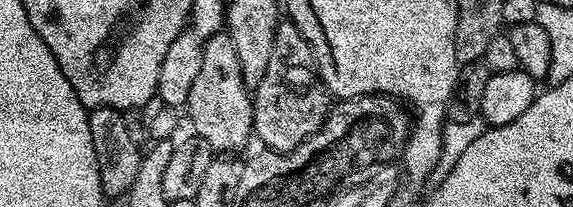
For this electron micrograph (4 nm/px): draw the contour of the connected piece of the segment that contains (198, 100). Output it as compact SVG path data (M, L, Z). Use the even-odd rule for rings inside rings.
M226 30L217 32L213 37L209 37L203 46L203 52L201 53L201 69L197 73L197 78L193 81L193 89L189 89L189 97L185 104L185 112L191 118L191 123L195 126L194 134L198 138L205 140L211 147L212 152L215 153L239 153L239 150L246 145L247 142L252 142L253 139L253 95L248 87L243 84L243 78L241 77L241 61L237 61L237 49L233 46L233 37L229 37Z

